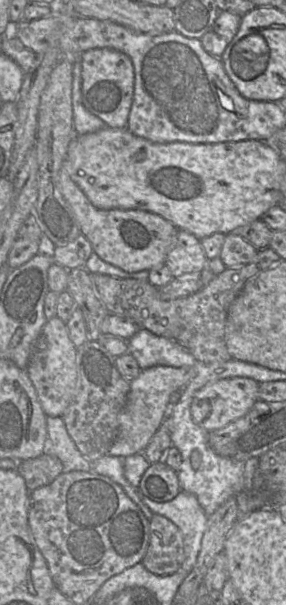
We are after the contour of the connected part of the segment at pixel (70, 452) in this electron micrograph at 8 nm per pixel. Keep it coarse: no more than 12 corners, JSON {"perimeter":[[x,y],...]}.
{"perimeter":[[46,417],[46,451],[63,472],[92,471],[61,417]]}

